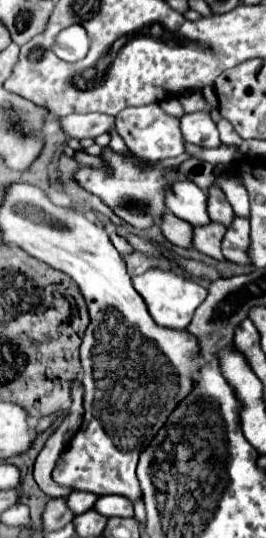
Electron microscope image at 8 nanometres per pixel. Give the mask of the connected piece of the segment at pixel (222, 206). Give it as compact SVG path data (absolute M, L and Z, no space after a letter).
M212 185L208 189L210 193L210 199L208 199L208 213L210 213L210 219L216 221L216 223L222 223L224 227L228 227L232 223L232 217L234 217L234 211L226 199L226 195L216 187Z

